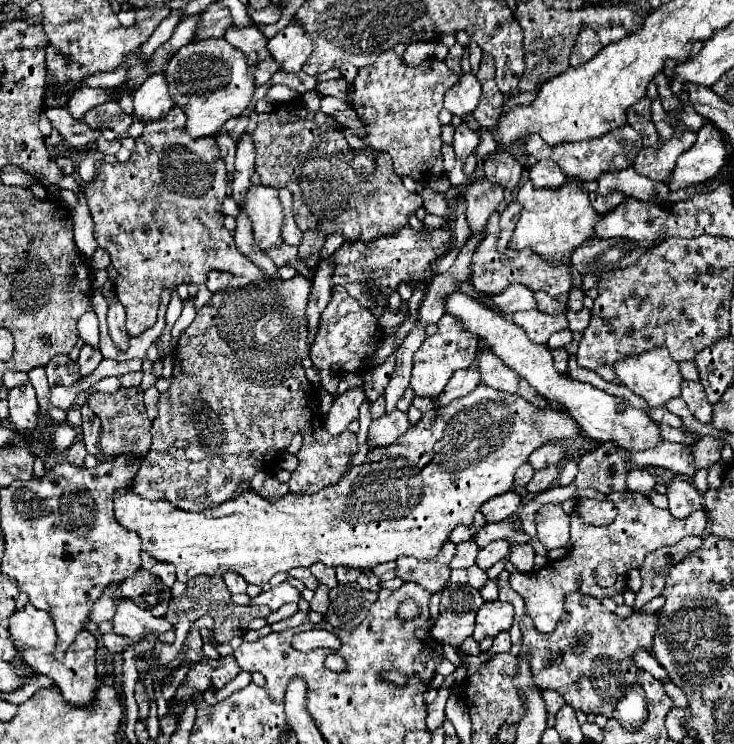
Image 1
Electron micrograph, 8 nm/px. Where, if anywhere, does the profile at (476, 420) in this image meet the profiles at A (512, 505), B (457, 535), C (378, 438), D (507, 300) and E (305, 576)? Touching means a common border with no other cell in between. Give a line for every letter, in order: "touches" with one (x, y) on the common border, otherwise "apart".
A: touches (494, 496)
B: touches (456, 526)
C: touches (394, 440)
D: apart
E: touches (300, 567)

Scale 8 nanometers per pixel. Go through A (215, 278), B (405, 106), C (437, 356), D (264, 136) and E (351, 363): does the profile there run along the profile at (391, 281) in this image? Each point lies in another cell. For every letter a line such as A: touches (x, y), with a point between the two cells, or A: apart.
A: apart
B: apart
C: apart
D: touches (377, 237)
E: touches (356, 299)

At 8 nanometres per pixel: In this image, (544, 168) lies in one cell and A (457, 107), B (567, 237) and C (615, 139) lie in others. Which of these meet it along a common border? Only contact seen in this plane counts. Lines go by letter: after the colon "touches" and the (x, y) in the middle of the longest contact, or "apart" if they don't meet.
A: apart
B: touches (544, 188)
C: touches (557, 164)

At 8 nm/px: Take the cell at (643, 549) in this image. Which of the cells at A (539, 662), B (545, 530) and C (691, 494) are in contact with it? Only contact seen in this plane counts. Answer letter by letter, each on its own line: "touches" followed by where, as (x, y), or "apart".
A: touches (562, 614)
B: touches (569, 527)
C: touches (682, 518)

